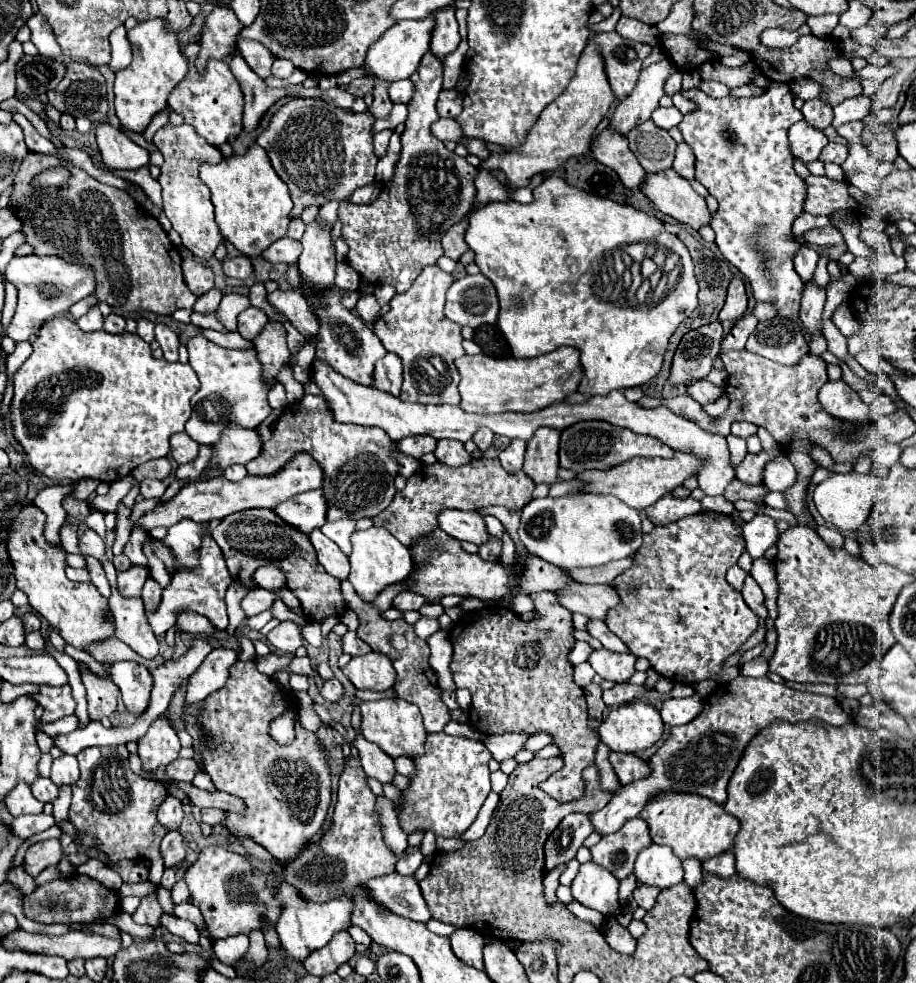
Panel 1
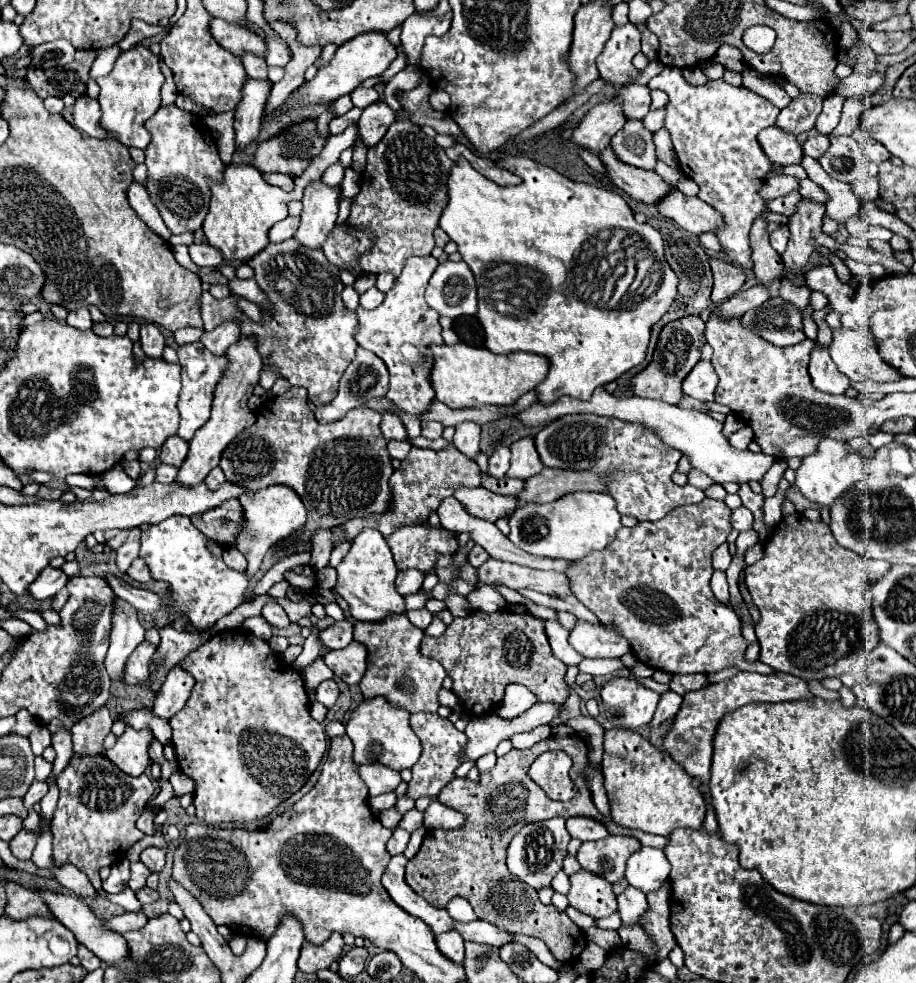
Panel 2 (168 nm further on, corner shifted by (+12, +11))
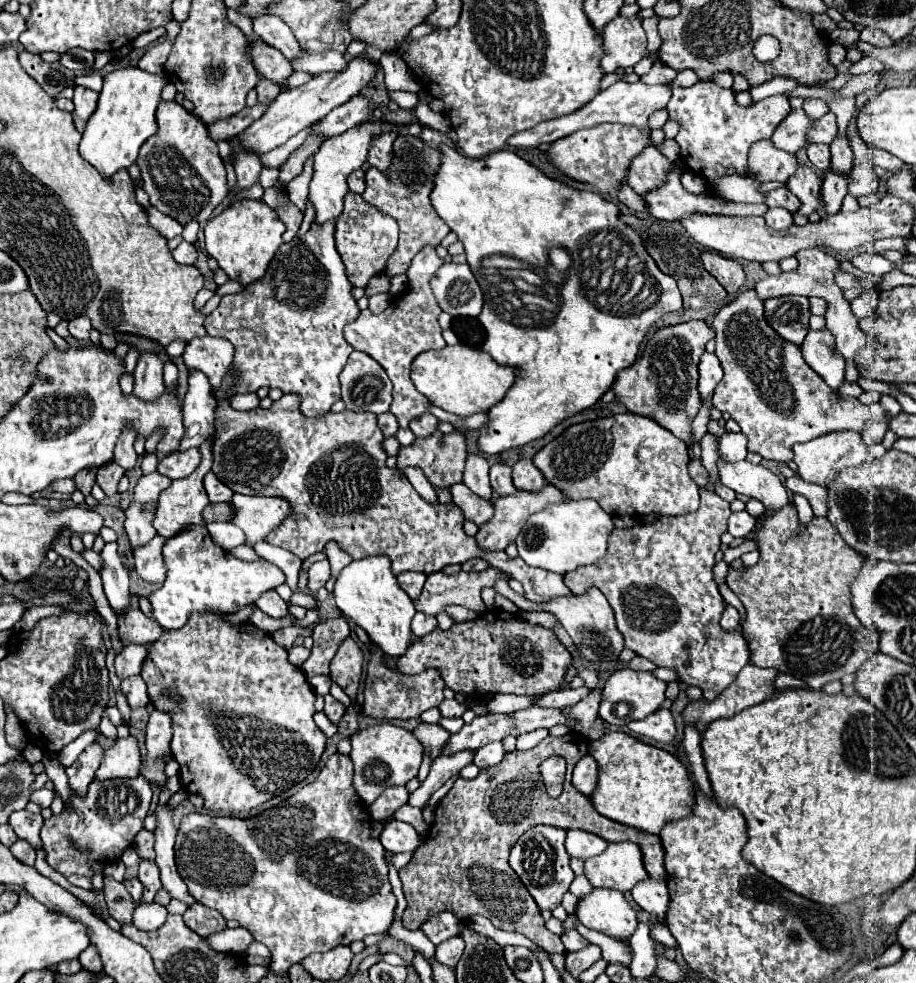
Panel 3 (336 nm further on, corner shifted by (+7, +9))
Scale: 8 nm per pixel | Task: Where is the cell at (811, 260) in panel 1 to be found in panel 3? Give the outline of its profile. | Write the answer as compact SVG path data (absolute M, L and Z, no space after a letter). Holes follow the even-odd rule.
M769 208L765 214L763 214L767 226L775 228L775 230L785 230L793 224L793 216L791 212L787 212L785 208Z

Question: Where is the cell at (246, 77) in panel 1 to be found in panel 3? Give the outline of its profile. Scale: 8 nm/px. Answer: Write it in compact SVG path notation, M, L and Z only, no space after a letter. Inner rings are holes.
M243 150L241 154L237 154L233 166L235 166L235 172L237 172L237 186L241 190L247 190L253 184L257 184L259 172L263 168L259 156L257 154L249 154L247 150Z

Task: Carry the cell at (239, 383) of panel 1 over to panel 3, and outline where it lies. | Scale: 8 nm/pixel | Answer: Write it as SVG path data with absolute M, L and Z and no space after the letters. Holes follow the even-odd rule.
M193 372L189 376L189 390L183 400L183 422L185 422L185 438L181 438L181 448L177 452L185 452L189 448L201 446L213 428L213 412L215 398L211 392L211 384L203 372Z

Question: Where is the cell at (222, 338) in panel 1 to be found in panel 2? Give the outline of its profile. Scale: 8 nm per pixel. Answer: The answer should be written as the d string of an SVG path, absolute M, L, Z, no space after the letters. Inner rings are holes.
M182 328L174 332L174 338L178 344L186 344L186 342L194 342L204 334L204 328Z

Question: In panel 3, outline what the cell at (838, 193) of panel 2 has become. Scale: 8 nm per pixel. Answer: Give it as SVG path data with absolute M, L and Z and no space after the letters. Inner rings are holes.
M848 136L848 139L854 156L849 178L849 194L859 198L859 196L876 193L880 179L873 170L871 148L865 146L861 136Z

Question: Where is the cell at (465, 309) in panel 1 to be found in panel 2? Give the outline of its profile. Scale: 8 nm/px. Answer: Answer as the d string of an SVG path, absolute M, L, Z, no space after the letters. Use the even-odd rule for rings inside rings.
M444 262L432 274L426 288L426 302L440 316L458 318L478 312L474 274L466 262Z

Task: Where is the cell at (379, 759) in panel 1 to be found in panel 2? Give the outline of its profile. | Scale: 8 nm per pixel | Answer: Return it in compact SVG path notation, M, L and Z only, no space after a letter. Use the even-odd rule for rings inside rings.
M356 764L356 770L370 790L370 796L392 792L400 784L400 772L384 768L382 764Z

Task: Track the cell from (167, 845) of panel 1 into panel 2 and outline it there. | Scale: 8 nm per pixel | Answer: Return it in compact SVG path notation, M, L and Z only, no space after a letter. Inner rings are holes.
M150 846L140 854L140 860L152 870L152 872L160 872L164 868L164 850Z

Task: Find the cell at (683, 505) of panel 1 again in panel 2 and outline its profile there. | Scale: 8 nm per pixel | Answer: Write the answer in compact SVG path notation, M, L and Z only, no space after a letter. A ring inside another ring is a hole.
M570 414L544 426L536 434L536 448L540 460L548 468L594 470L598 474L612 474L608 494L616 500L618 512L638 518L640 522L656 522L670 510L704 500L704 492L694 486L676 486L670 476L676 470L680 452L666 446L654 432L640 424L628 424L616 418L594 414Z

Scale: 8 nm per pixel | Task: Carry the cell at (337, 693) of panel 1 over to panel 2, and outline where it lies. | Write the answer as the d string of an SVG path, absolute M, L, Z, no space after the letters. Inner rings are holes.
M334 680L320 682L320 686L316 688L316 700L320 704L324 704L326 708L332 708L334 702L336 702L336 698L338 698L338 686L336 686L336 682Z

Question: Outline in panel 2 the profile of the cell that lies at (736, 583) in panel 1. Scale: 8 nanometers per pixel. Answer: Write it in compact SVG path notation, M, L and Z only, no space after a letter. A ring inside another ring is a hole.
M714 570L714 574L712 574L712 592L714 592L714 596L716 596L720 602L724 602L724 604L730 602L730 592L728 592L726 572L722 572L722 570Z

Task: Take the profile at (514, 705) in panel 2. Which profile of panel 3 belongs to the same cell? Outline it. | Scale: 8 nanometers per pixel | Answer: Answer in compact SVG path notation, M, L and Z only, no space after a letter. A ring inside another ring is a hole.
M581 686L581 688L577 688L577 690L563 688L563 690L559 690L559 692L549 692L549 694L541 696L541 698L537 700L537 704L539 704L539 706L545 706L545 708L559 708L559 710L563 710L563 708L569 708L569 706L577 704L585 694L589 694L589 690L587 690L585 686Z

